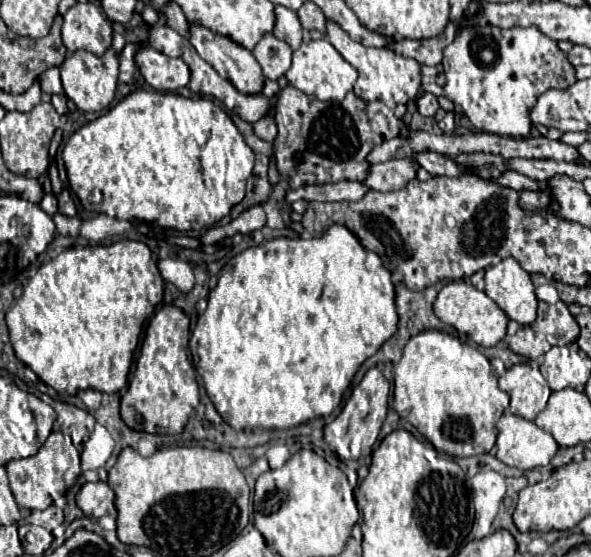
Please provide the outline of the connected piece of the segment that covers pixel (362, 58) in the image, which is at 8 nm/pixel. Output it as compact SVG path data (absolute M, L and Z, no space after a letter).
M327 22L327 38L333 44L333 48L359 72L359 78L353 88L357 98L361 98L365 102L379 100L385 106L395 108L397 104L407 104L409 100L413 100L417 96L419 86L421 86L421 70L419 70L417 60L397 56L389 48L365 48L363 44L351 40L347 36L347 32L335 22Z

